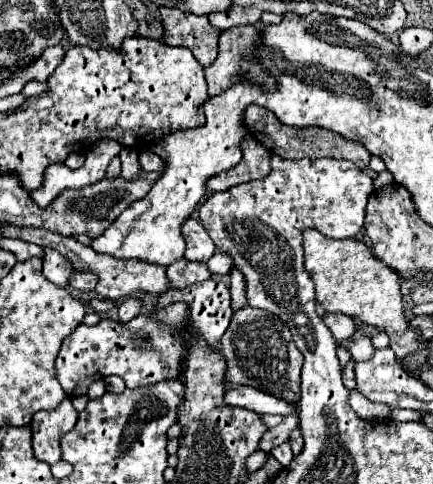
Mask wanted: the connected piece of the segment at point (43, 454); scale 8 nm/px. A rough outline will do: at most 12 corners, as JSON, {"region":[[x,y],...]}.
{"region":[[87,395],[64,398],[32,418],[38,460],[60,460],[60,438],[72,430]]}

